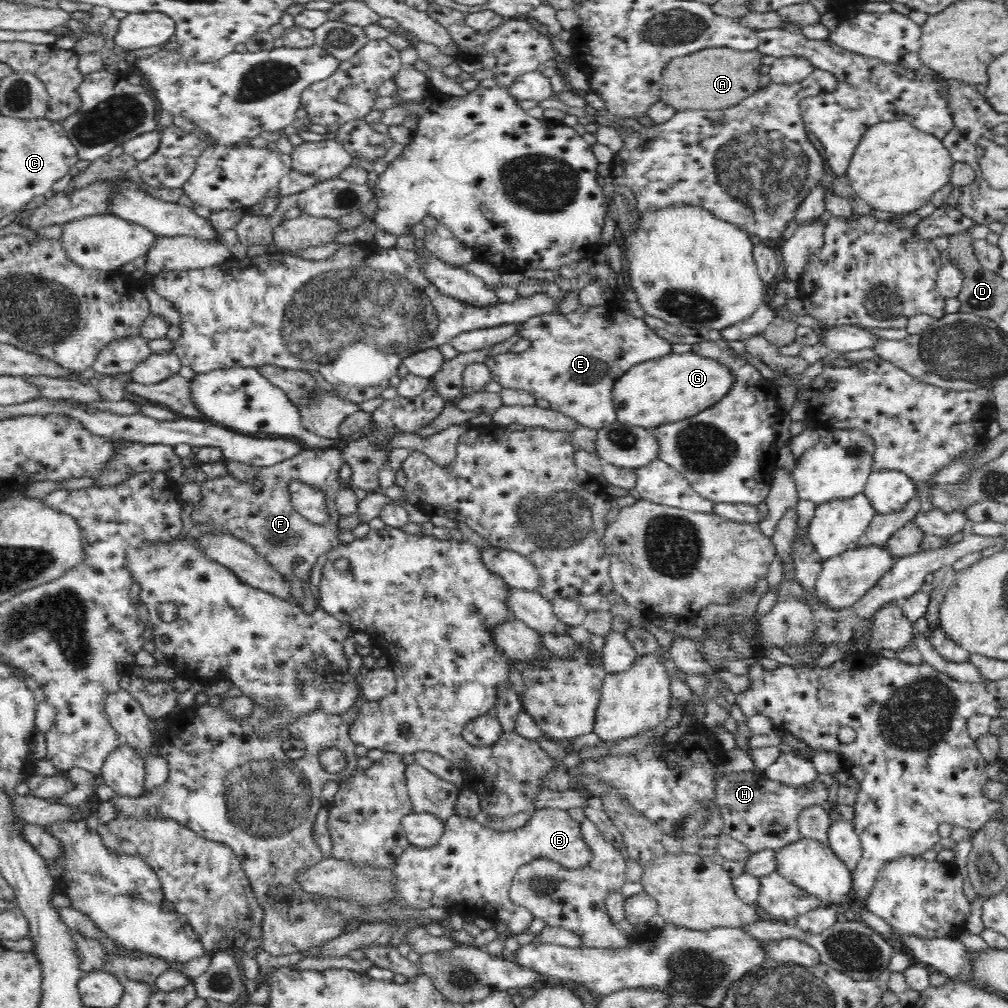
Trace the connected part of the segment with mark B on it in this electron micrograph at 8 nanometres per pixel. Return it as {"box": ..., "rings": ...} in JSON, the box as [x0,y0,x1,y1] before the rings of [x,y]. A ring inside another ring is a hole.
{"box":[393,809,594,935],"rings":[[[535,809],[532,818],[516,830],[496,830],[478,822],[475,816],[464,818],[454,814],[444,823],[440,840],[436,844],[424,848],[408,846],[398,856],[393,868],[399,878],[399,896],[404,900],[403,906],[420,909],[440,906],[448,912],[460,914],[465,920],[485,918],[495,923],[500,920],[510,933],[520,935],[529,930],[535,916],[528,909],[518,906],[509,897],[509,890],[518,869],[541,858],[546,858],[566,871],[585,869],[594,860],[593,850],[583,837],[581,823],[574,820],[567,810]]]}

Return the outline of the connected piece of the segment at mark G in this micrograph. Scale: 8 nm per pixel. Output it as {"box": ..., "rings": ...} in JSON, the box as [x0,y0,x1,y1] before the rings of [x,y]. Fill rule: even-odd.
{"box":[612,351,732,428],"rings":[[[692,351],[660,356],[628,368],[612,384],[612,405],[620,424],[644,428],[662,426],[698,414],[720,400],[732,384],[724,366]]]}

